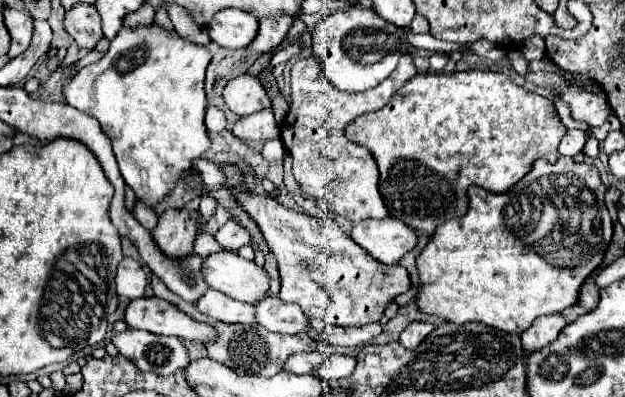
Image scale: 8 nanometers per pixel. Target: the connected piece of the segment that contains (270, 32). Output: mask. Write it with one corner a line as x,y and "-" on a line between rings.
281,16
279,20
259,20
259,34
249,44
249,50
259,56
275,50
287,38
291,24
293,24
293,16

